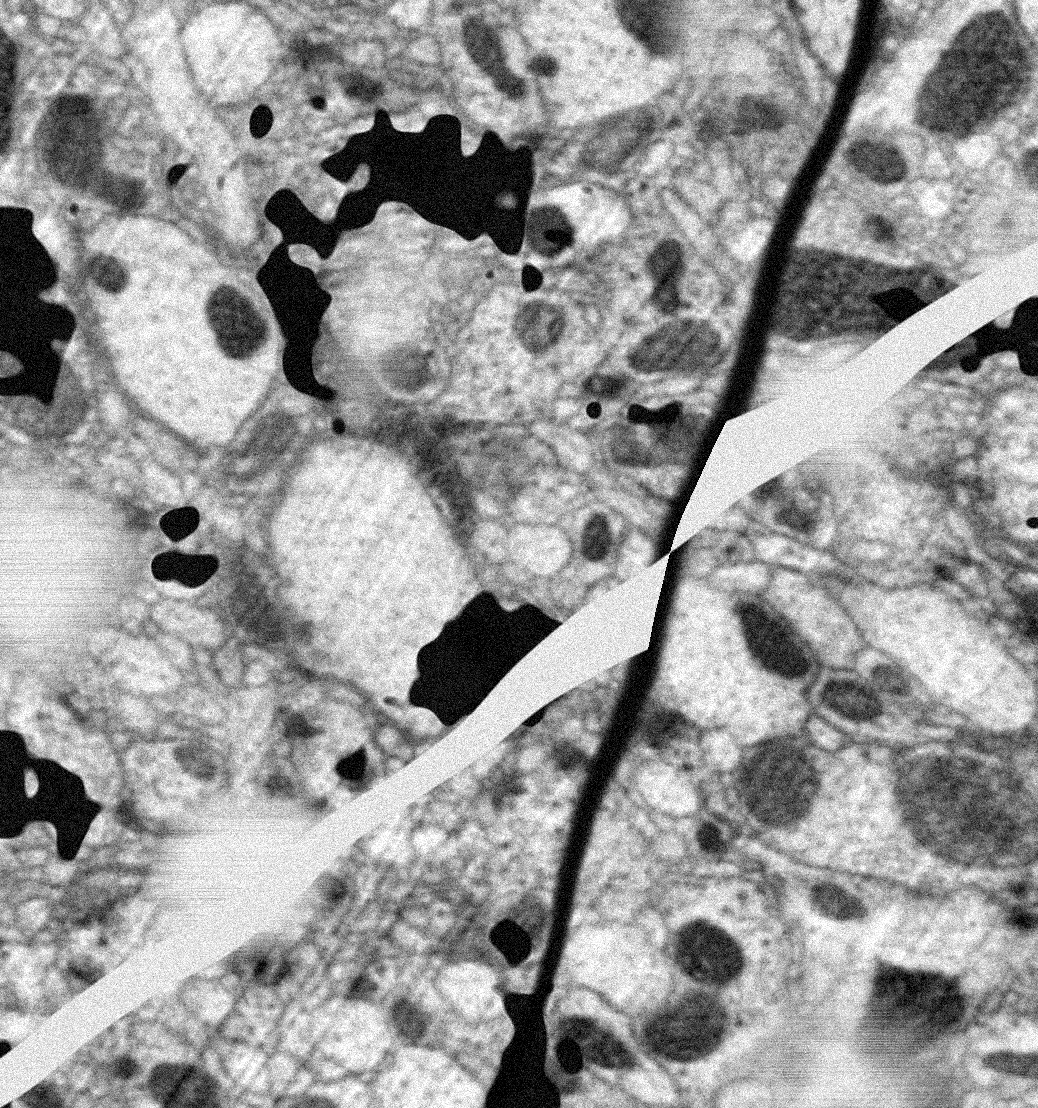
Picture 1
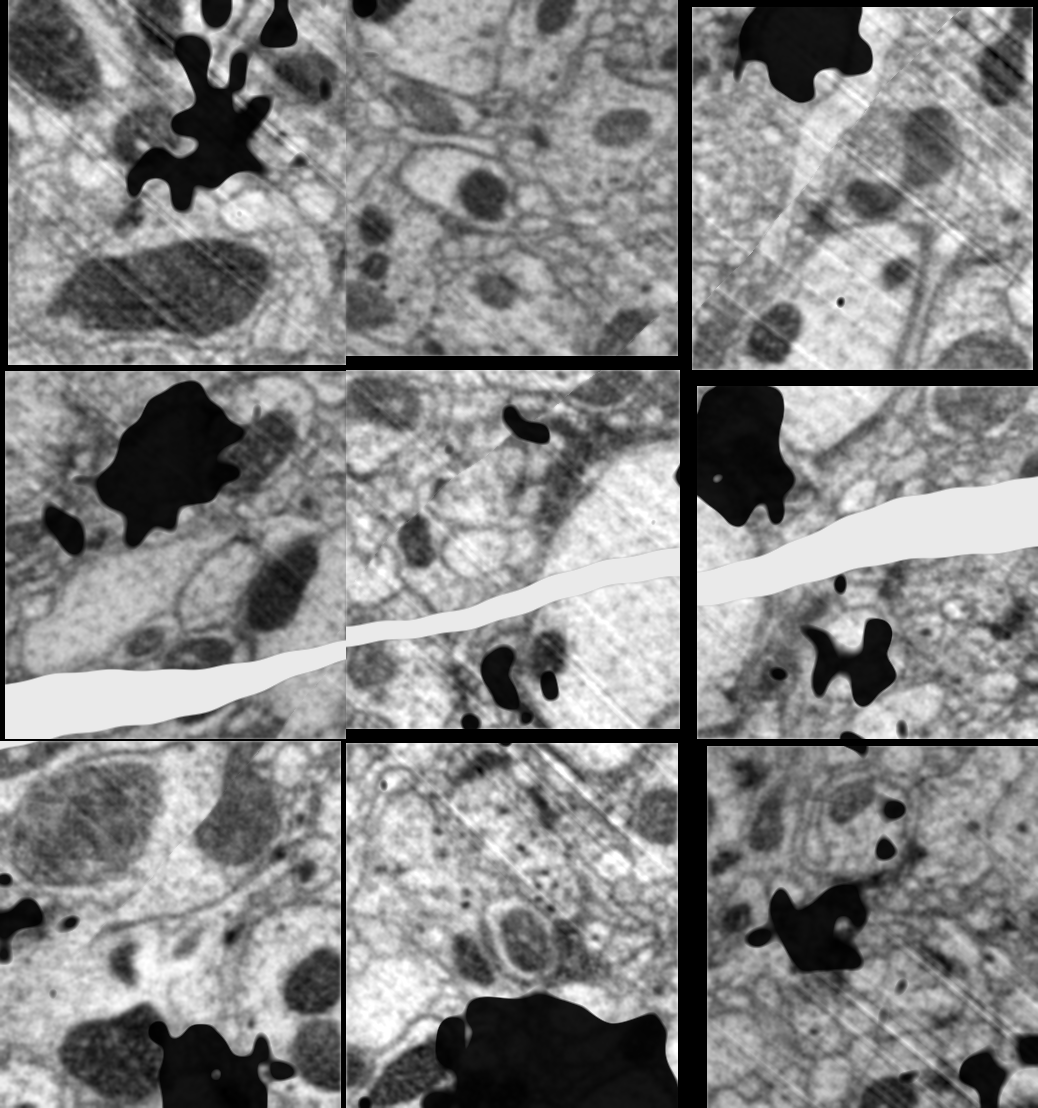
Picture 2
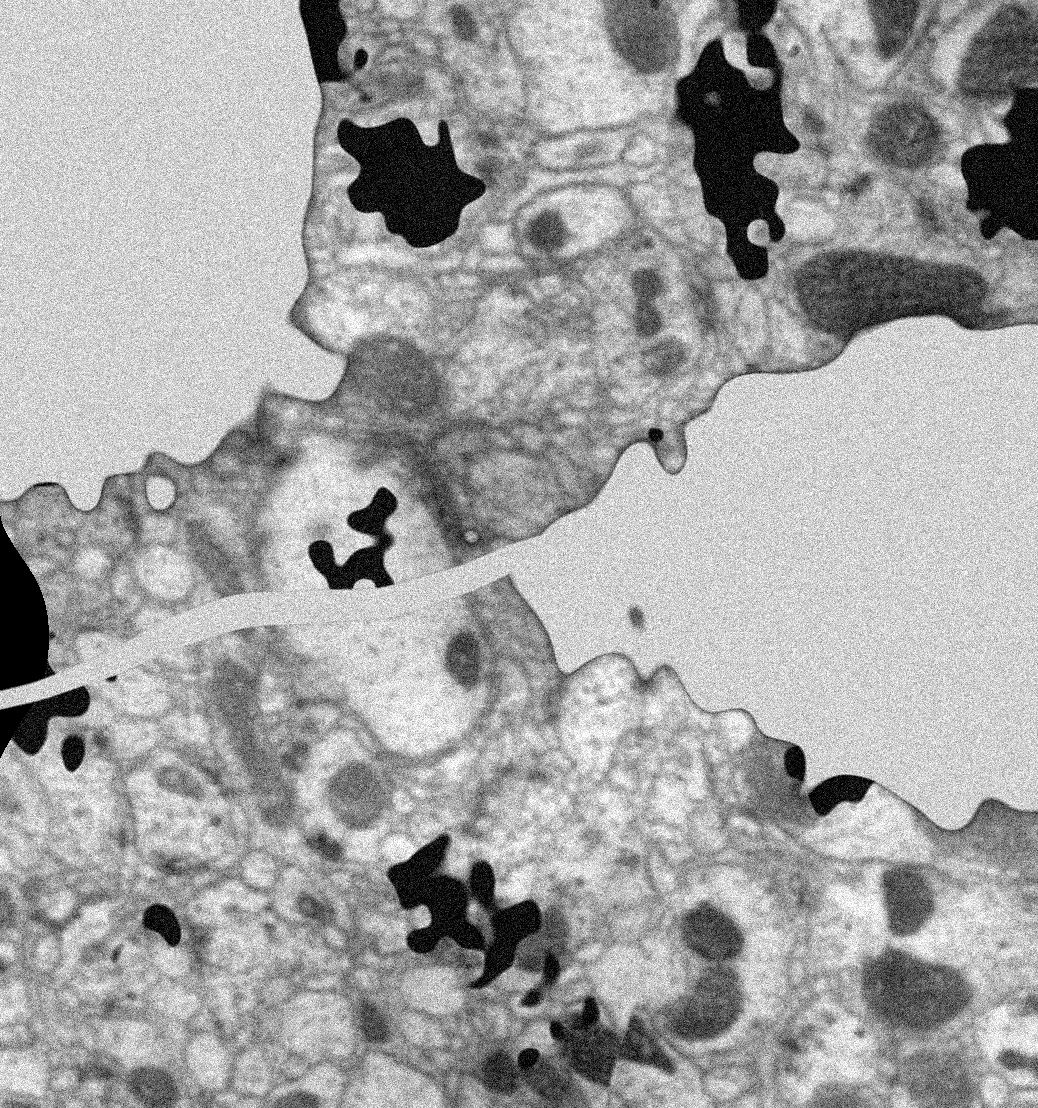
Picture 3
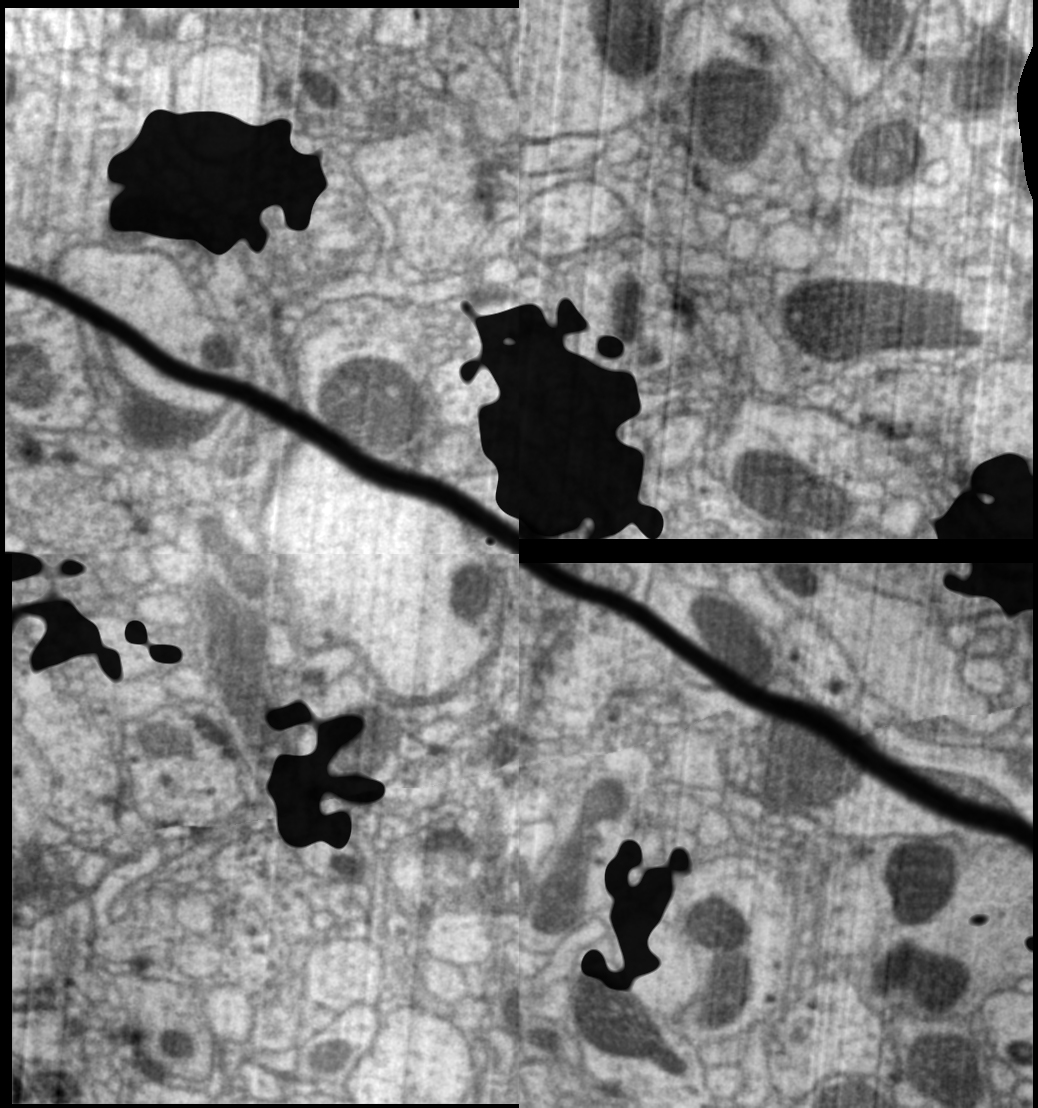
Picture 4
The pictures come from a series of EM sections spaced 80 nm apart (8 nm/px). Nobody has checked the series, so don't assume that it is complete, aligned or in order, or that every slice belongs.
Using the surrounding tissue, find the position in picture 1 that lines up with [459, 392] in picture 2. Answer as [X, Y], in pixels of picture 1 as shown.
[577, 423]

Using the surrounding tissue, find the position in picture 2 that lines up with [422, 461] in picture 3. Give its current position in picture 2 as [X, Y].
[578, 450]

